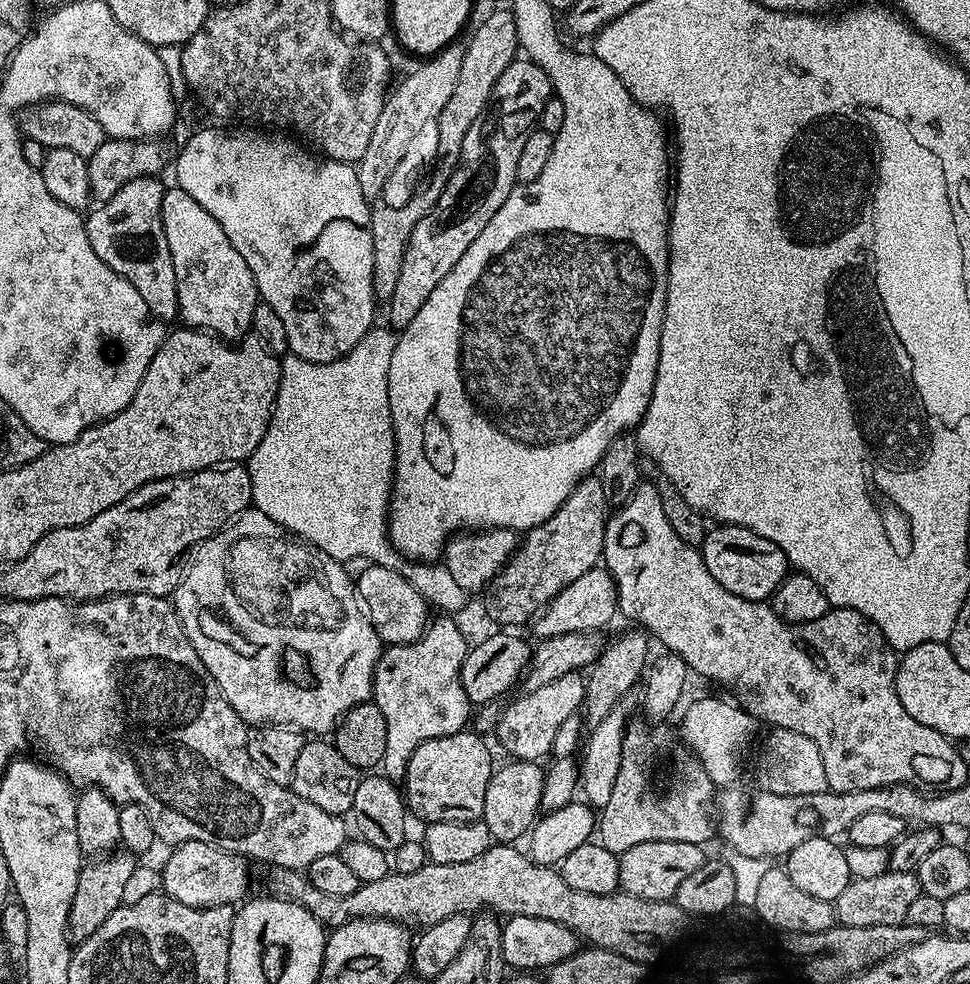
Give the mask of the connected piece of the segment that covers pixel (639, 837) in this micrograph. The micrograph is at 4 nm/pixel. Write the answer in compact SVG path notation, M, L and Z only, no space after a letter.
M629 723L624 730L614 806L603 809L599 817L598 843L617 854L642 842L707 845L707 840L718 832L712 791L710 774L706 774L702 762L689 748L681 747L681 752L672 744L663 748L659 738L646 725Z

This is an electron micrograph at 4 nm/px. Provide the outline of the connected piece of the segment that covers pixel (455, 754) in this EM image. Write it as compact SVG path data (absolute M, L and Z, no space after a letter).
M472 730L422 742L408 763L402 781L404 803L420 822L470 822L484 815L486 786L494 771L492 752L483 735Z

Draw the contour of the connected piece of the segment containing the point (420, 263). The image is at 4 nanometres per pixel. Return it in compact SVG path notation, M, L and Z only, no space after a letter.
M517 58L502 70L502 78L498 78L498 86L494 86L490 111L466 132L454 174L450 174L438 202L410 234L402 270L398 270L398 286L394 286L394 294L386 304L393 329L402 330L412 321L414 314L422 310L422 302L434 294L434 286L458 266L458 258L466 254L470 242L474 242L474 238L482 234L486 222L498 214L498 206L506 202L518 183L516 171L522 145L529 131L537 127L542 108L553 96L546 70L532 60Z

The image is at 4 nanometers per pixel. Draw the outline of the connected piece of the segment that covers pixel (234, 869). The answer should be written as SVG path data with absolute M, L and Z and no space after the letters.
M186 842L175 845L160 872L160 882L165 896L182 902L182 906L213 908L223 904L235 905L249 895L249 861L234 852L227 852L206 842Z

